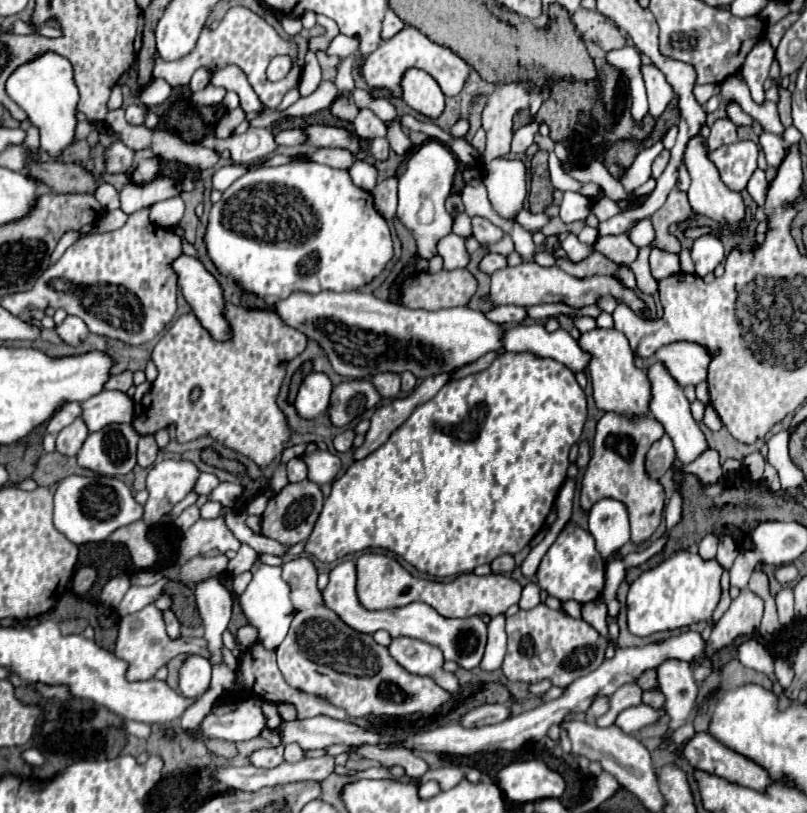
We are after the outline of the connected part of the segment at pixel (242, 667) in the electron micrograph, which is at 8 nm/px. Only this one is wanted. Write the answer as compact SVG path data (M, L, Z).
M252 645L250 653L244 651L242 653L242 663L236 669L236 689L226 691L224 699L228 701L236 701L236 699L244 699L244 697L262 697L268 703L290 703L296 707L298 719L306 719L306 717L316 717L316 715L326 715L332 719L348 719L348 713L344 709L338 709L336 705L332 705L330 701L326 701L324 697L312 695L312 693L302 693L300 689L290 687L286 681L282 681L282 673L278 669L276 657L274 657L274 649L266 649L264 645Z

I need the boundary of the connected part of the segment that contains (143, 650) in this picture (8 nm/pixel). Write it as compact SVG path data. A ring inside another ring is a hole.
M148 605L148 607L144 607L138 613L132 613L132 615L122 617L114 655L116 657L122 657L124 661L130 663L130 669L128 669L128 679L130 681L144 681L144 679L154 677L156 671L162 665L166 665L178 653L192 653L192 655L200 655L200 657L210 659L210 651L206 649L206 641L204 639L188 639L186 637L186 639L172 641L166 635L164 617L162 617L162 613L154 605Z

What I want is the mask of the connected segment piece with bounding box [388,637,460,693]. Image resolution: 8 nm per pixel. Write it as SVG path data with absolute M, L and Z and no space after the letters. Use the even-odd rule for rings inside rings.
M396 637L392 639L388 651L392 659L398 661L398 665L402 665L408 673L428 675L436 679L436 683L442 685L442 689L446 689L448 693L458 691L460 687L458 677L454 673L442 671L444 657L438 647L418 641L418 639L410 639L410 637Z

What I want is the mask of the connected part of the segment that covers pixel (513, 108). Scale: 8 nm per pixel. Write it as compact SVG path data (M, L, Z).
M508 83L496 87L492 103L486 105L482 113L482 127L488 139L482 155L484 163L510 153L512 117L516 111L528 109L532 91L534 91L532 83Z

